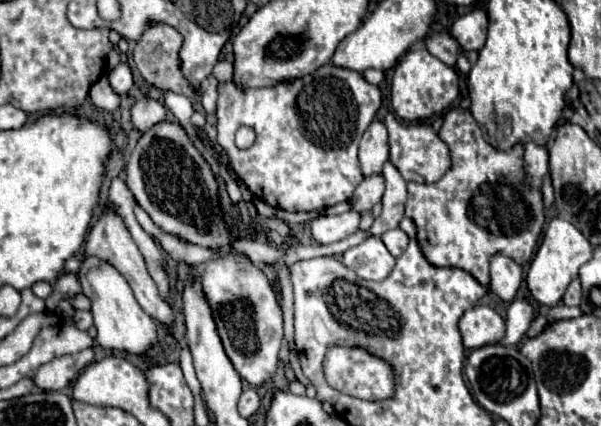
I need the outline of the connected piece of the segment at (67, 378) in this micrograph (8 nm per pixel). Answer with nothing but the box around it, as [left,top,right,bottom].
[34,349,94,391]

